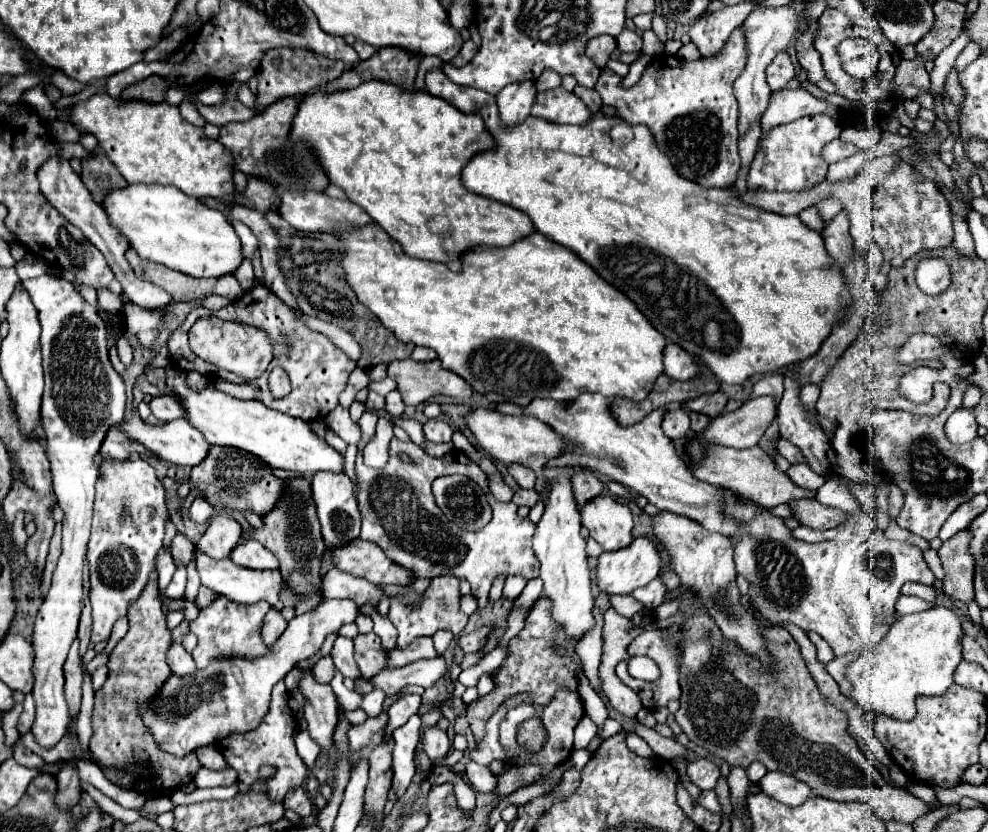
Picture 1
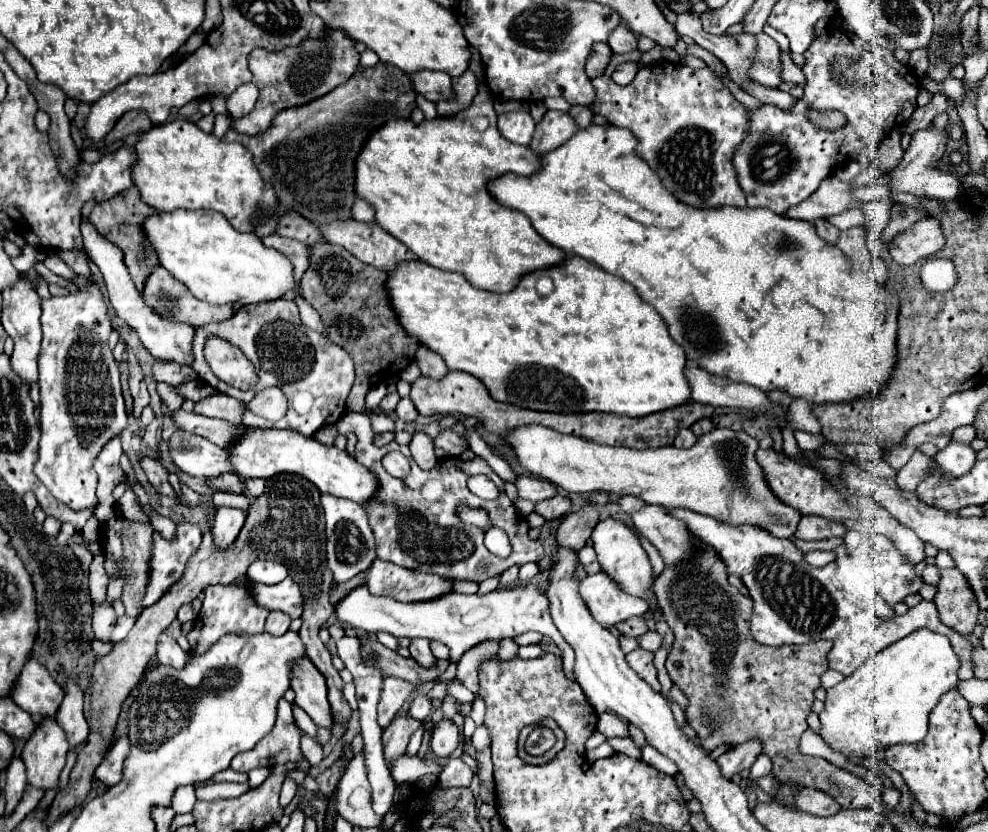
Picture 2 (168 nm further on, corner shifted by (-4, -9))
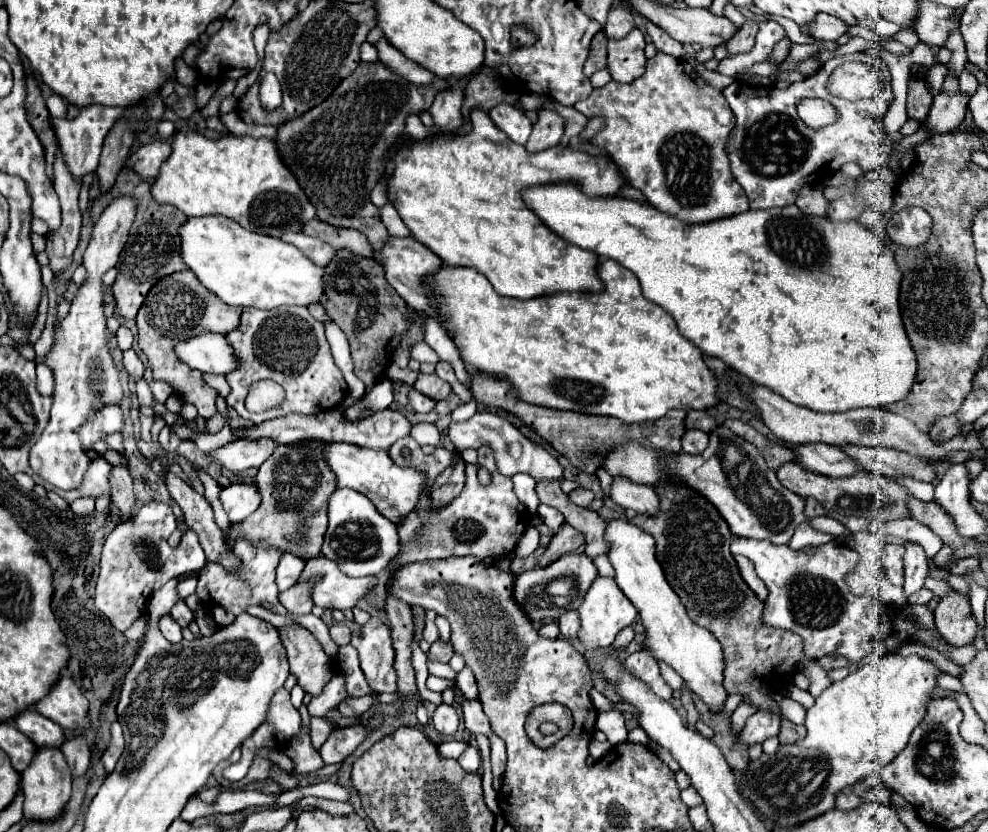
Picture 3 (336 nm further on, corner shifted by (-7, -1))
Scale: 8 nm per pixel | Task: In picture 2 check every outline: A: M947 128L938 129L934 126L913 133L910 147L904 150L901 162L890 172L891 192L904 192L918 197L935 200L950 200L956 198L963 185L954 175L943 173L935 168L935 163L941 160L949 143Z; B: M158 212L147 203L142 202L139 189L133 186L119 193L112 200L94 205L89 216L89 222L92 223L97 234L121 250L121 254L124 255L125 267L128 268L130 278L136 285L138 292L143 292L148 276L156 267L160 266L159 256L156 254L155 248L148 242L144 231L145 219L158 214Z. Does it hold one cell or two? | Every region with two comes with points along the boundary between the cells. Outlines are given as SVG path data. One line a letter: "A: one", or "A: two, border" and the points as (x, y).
A: one
B: one

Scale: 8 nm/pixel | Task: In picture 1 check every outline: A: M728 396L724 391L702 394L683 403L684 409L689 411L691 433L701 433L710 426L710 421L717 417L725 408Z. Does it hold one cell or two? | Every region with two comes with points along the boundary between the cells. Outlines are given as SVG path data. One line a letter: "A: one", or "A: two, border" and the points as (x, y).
A: two, border (689, 411), (693, 410), (704, 413), (713, 418)

